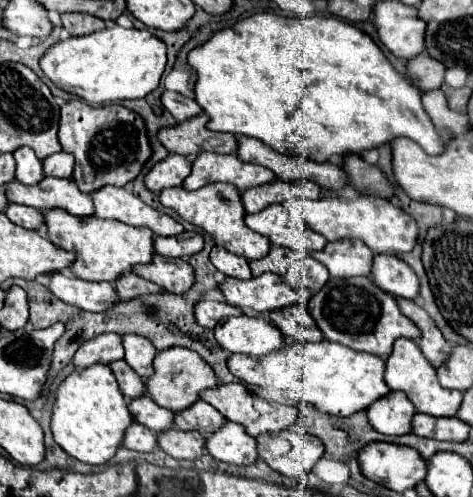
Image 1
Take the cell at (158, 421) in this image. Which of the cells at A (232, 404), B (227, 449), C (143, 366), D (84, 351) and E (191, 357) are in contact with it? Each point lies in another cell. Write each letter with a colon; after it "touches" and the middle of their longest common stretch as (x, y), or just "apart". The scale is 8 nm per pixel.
A: apart
B: apart
C: apart
D: apart
E: touches (158, 404)

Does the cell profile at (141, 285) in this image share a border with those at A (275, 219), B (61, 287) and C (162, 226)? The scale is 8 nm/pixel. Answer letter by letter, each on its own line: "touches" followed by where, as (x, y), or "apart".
A: apart
B: touches (116, 291)
C: apart

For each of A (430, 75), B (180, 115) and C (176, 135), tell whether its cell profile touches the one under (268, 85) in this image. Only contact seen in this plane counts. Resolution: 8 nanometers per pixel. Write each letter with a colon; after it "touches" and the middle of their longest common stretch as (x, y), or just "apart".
A: touches (414, 84)
B: touches (198, 104)
C: touches (214, 130)

